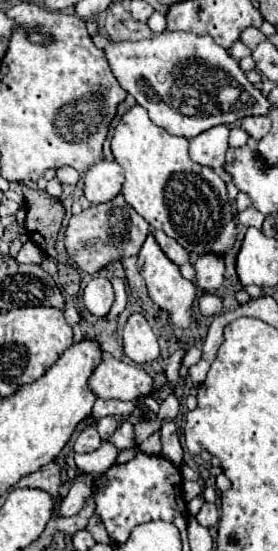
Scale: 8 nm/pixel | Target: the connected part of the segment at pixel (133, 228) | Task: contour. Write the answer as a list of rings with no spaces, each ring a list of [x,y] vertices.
[[[117,195],[109,203],[91,205],[79,215],[73,215],[65,231],[65,247],[69,257],[79,265],[79,269],[93,275],[119,259],[137,255],[147,233],[149,223],[123,199],[123,195]]]

